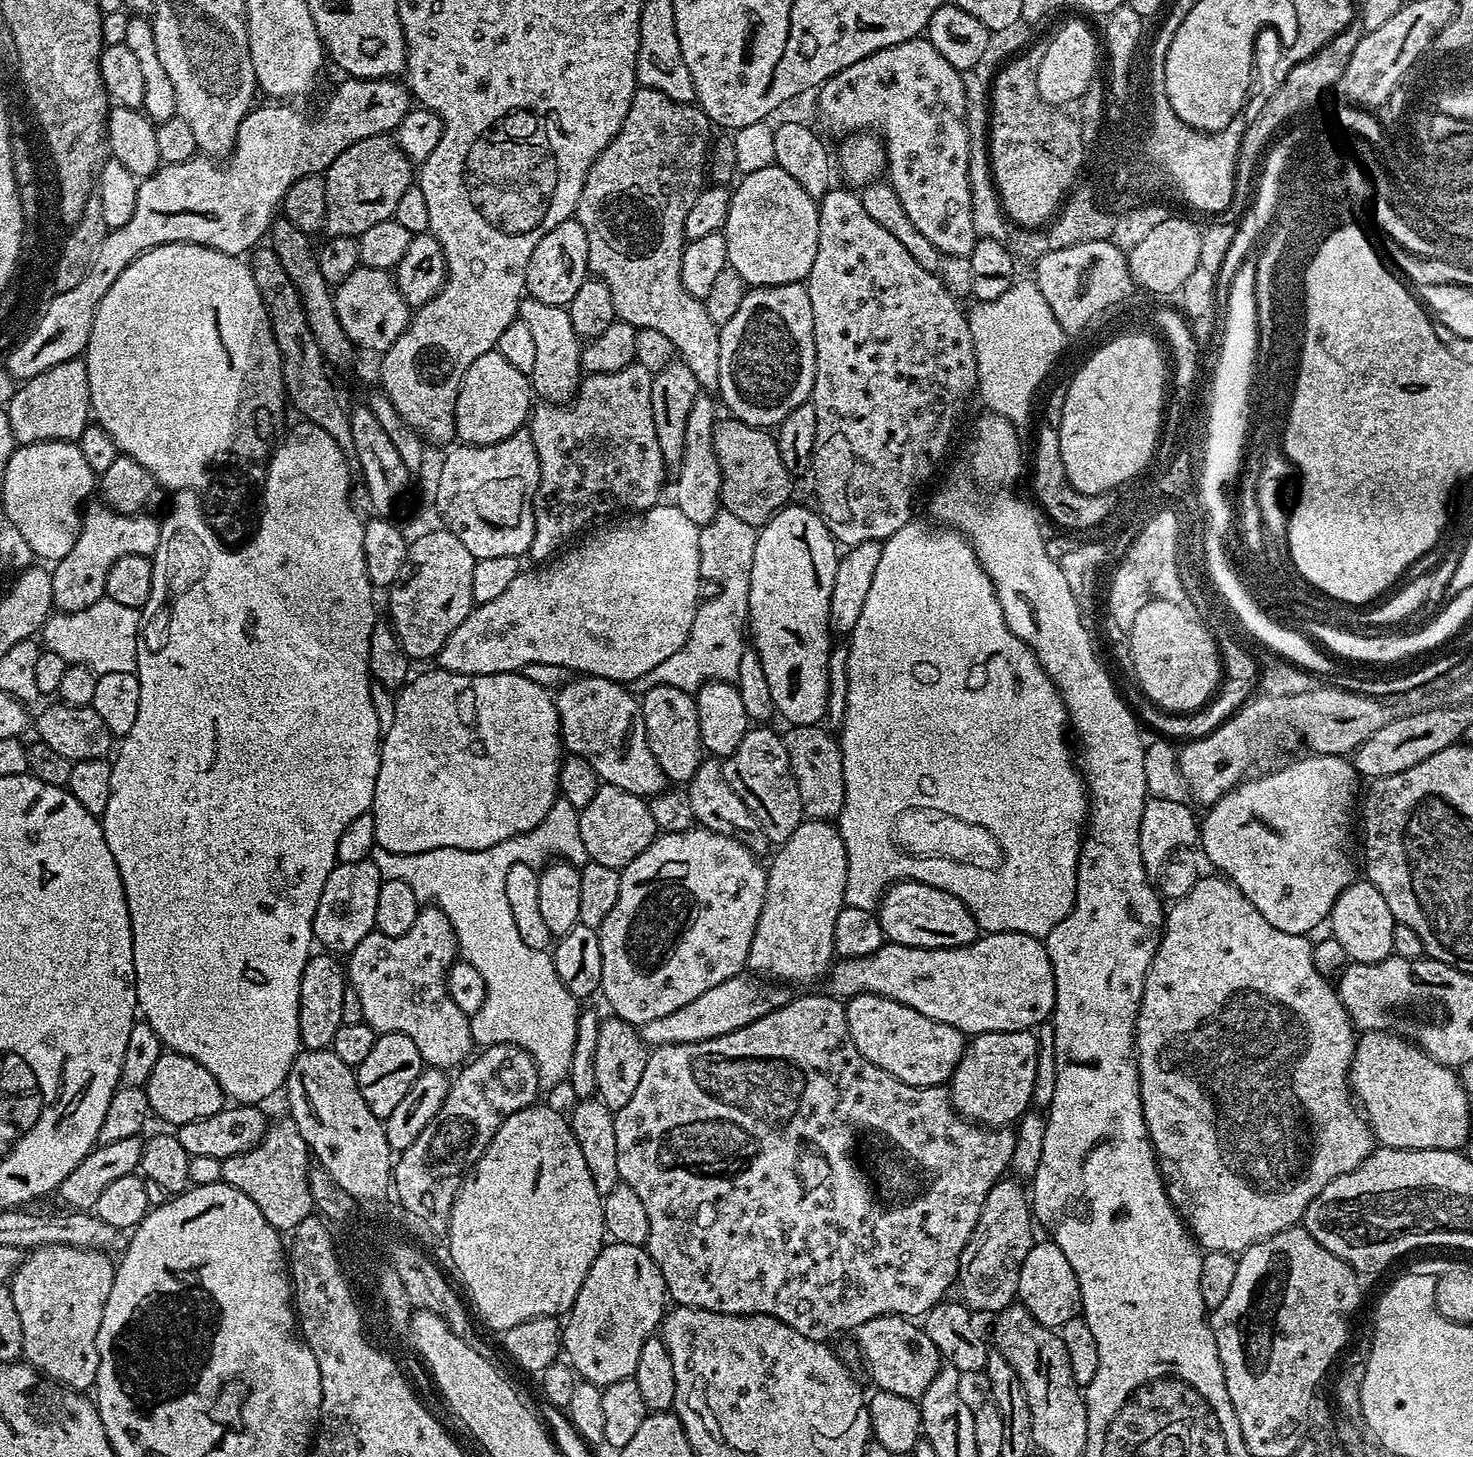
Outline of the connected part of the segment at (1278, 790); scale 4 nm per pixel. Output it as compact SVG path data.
M1319 754L1305 755L1305 760L1296 760L1293 764L1288 764L1285 768L1280 768L1277 772L1268 772L1265 776L1253 775L1243 782L1230 789L1218 803L1211 805L1208 812L1202 816L1202 823L1199 825L1199 847L1204 847L1203 859L1208 859L1213 864L1217 873L1223 874L1227 879L1236 885L1238 890L1251 904L1270 922L1270 926L1278 926L1278 930L1286 930L1286 934L1298 934L1299 936L1308 936L1319 926L1320 923L1327 921L1332 914L1332 907L1342 894L1342 890L1349 888L1354 882L1352 876L1352 807L1357 807L1358 796L1356 800L1356 780L1358 773L1355 763L1351 759L1342 756L1322 756Z

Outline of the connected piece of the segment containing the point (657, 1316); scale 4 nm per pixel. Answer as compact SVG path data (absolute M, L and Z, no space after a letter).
M605 1243L594 1258L582 1282L582 1290L578 1290L578 1298L572 1303L562 1324L562 1352L567 1363L572 1365L573 1372L581 1381L597 1386L635 1377L638 1350L642 1350L649 1336L659 1329L666 1315L664 1303L669 1303L669 1300L668 1287L658 1266L650 1258L647 1247Z

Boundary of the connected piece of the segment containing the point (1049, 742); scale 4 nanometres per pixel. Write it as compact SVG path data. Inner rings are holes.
M910 522L902 526L902 530L883 541L882 558L878 560L874 583L870 586L870 594L866 594L862 615L858 617L858 622L854 622L850 637L846 714L844 723L838 728L842 774L846 782L846 798L838 817L840 837L848 855L844 902L850 908L873 910L874 902L883 896L885 888L898 880L917 880L926 886L946 890L954 894L954 898L962 898L977 925L982 926L985 933L1017 932L1047 938L1050 930L1054 930L1054 926L1058 926L1058 922L1062 922L1062 918L1070 914L1076 901L1076 867L1080 857L1082 829L1086 824L1090 803L1086 795L1085 777L1074 759L1073 749L1072 752L1068 749L1068 711L1064 708L1064 699L1060 697L1052 679L1042 670L1032 648L1026 646L1022 638L1015 636L1010 626L1006 626L1006 618L1002 614L1002 606L996 597L992 579L988 577L986 570L982 570L968 541L951 527L931 528L928 524L916 523ZM932 828L944 828L944 836L952 832L952 840L936 844L936 840L932 840ZM960 828L964 828L964 836L972 836L972 832L989 832L991 828L996 828L1007 855L1007 861L998 873L977 870L972 868L972 864L964 864L964 860L960 860L960 856L964 856L964 852L956 848L956 844L964 844Z

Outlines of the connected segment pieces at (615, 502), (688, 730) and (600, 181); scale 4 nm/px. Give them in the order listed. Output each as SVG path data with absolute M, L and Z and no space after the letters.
M635 362L617 372L594 372L581 379L576 395L568 403L540 402L533 407L530 431L534 450L538 450L540 467L540 481L534 501L536 529L530 549L530 556L536 559L533 561L547 562L553 559L569 543L567 540L571 536L579 537L587 524L597 523L595 520L599 516L639 514L661 503L660 491L664 488L666 465L662 449L658 446L658 433L654 430L654 410L650 410L653 375L653 372L646 370L646 366Z
M655 684L642 696L646 738L650 742L650 754L658 758L664 775L677 785L687 785L694 778L700 761L705 759L704 743L700 741L698 730L698 710L693 693L683 692L674 686Z
M637 87L630 102L630 110L620 127L620 133L609 142L608 148L602 150L600 157L590 166L574 213L575 219L579 220L582 226L582 230L586 230L589 273L593 277L603 280L606 286L610 286L612 297L614 298L616 319L624 320L637 330L649 328L650 330L658 330L661 334L666 334L666 338L678 353L679 359L686 366L690 366L694 378L698 378L701 389L708 394L715 393L718 389L718 346L720 345L721 325L712 321L710 314L706 314L706 306L703 300L694 298L694 294L690 294L690 290L686 290L686 286L682 286L682 254L686 243L684 238L686 214L690 214L690 206L694 206L698 194L706 186L706 161L709 159L710 145L714 140L712 132L714 133L712 121L695 103L683 104L682 102L674 102L670 98L666 98L666 94L662 94L658 90Z

